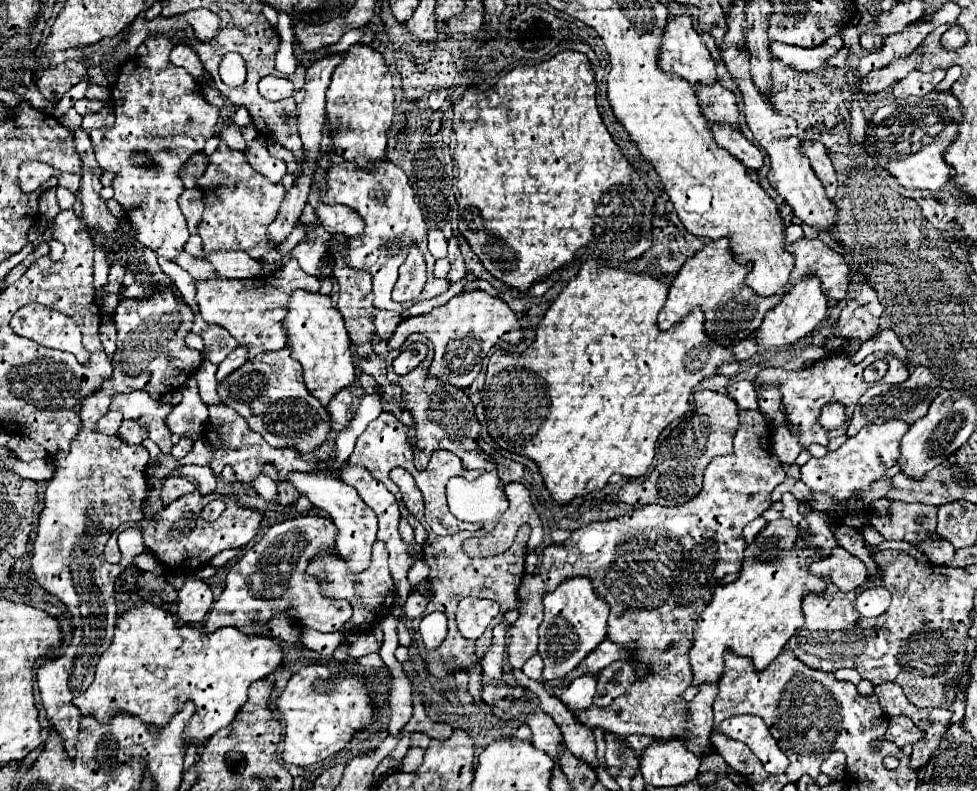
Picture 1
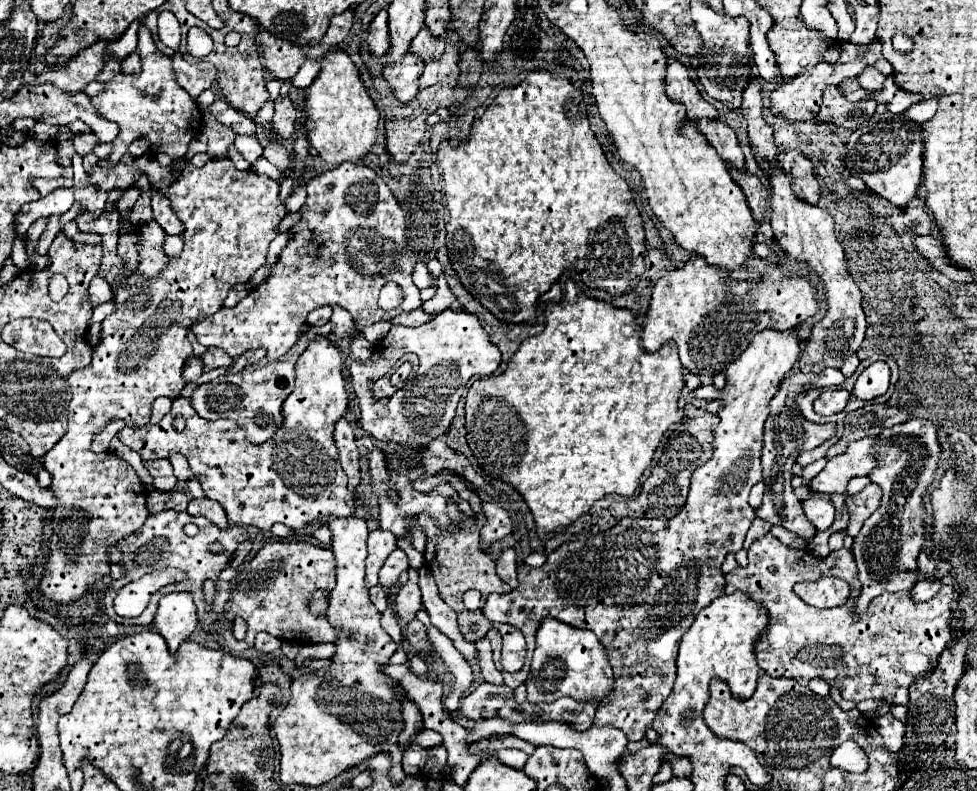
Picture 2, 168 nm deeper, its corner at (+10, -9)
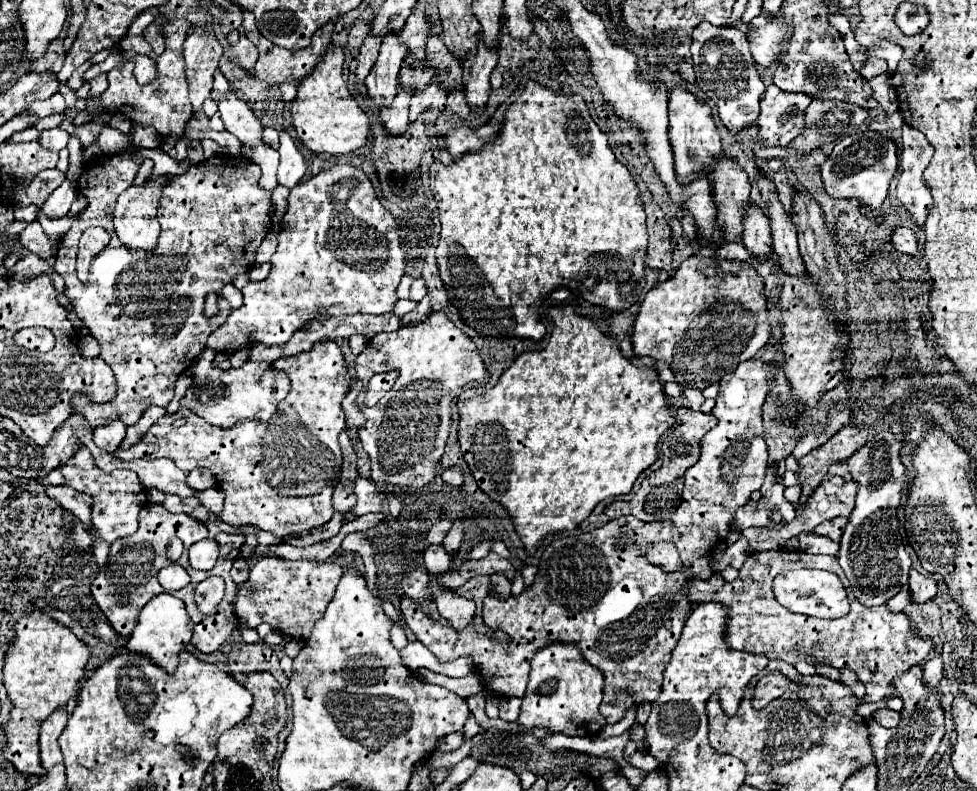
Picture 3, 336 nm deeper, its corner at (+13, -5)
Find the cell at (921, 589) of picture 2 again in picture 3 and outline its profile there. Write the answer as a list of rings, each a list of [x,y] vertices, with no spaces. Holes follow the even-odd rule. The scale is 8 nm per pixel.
[[[903,588],[899,594],[895,594],[887,604],[889,604],[889,610],[891,612],[901,612],[901,610],[905,610],[909,604],[911,604],[913,600],[911,600],[911,592],[907,590],[907,588]]]

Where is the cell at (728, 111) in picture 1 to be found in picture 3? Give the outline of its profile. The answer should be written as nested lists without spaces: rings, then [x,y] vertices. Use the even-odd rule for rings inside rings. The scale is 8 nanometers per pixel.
[[[721,156],[721,162],[717,162],[717,170],[713,172],[713,194],[719,208],[717,222],[727,242],[737,240],[743,232],[741,216],[749,202],[749,192],[749,178],[743,168],[737,166],[737,160]]]

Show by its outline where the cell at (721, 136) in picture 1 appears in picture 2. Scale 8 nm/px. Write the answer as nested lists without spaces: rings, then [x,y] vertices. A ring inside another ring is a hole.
[[[730,170],[730,176],[740,186],[740,190],[744,192],[748,208],[752,212],[752,218],[760,224],[764,220],[764,212],[766,212],[766,198],[768,198],[766,188],[760,184],[758,178],[754,178],[754,176],[746,174],[746,172],[736,174],[736,170]]]

